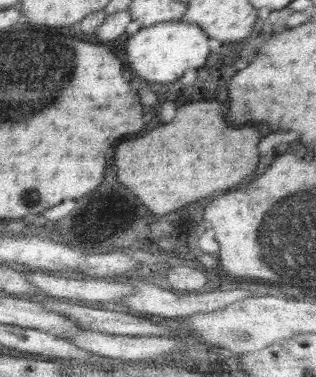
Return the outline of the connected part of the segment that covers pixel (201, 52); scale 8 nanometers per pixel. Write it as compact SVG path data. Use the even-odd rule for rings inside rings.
M181 20L142 27L127 40L127 63L143 79L151 83L173 83L189 69L199 69L211 55L210 37L199 26Z

